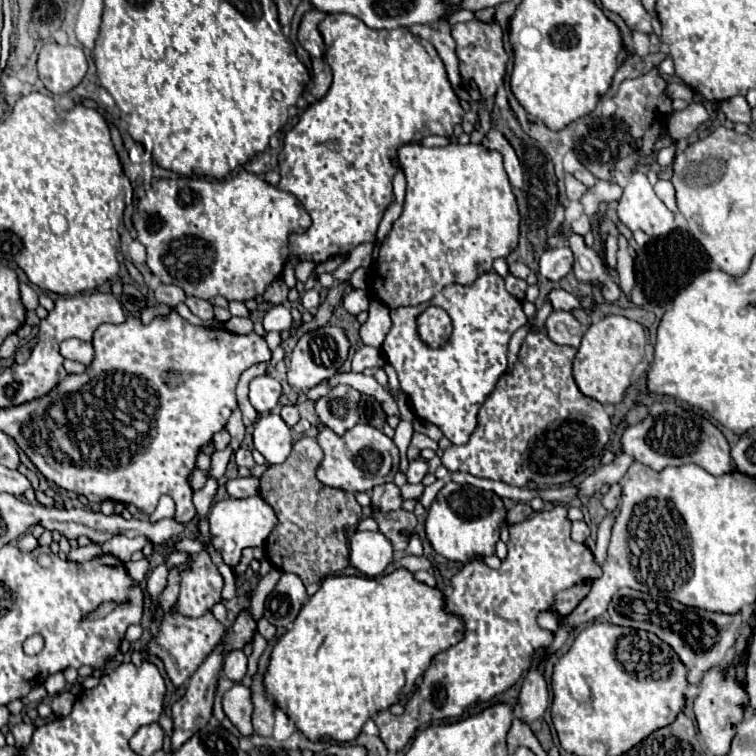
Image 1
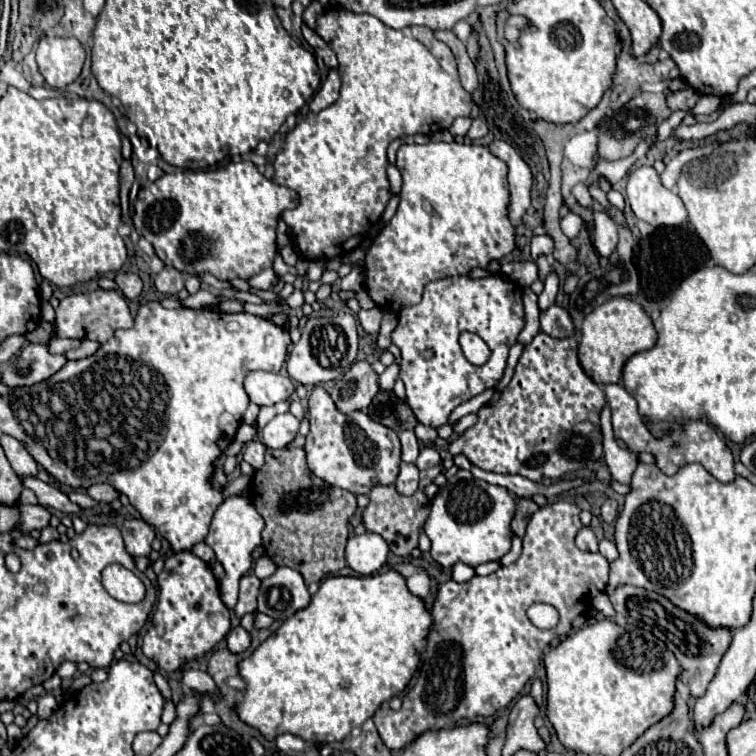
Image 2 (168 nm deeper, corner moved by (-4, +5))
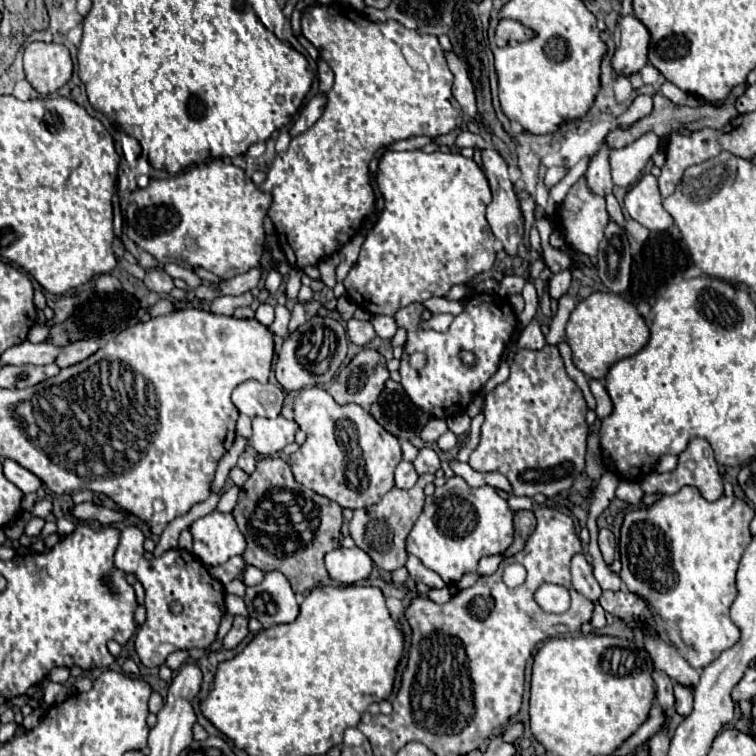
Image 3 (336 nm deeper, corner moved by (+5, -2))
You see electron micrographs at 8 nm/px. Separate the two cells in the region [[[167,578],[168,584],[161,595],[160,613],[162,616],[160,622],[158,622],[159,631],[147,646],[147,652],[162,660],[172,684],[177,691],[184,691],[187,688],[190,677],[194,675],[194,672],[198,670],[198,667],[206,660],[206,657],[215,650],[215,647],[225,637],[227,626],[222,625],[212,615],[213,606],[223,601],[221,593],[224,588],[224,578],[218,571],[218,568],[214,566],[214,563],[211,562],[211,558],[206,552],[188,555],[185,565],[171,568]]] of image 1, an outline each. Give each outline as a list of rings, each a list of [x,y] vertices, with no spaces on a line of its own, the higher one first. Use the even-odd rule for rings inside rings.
[[[208,553],[188,555],[185,568],[180,572],[179,593],[171,612],[185,618],[200,618],[223,601],[223,588],[224,578]]]
[[[178,565],[169,570],[168,584],[161,595],[160,613],[162,616],[158,622],[159,631],[147,646],[148,654],[162,660],[165,671],[177,691],[184,691],[187,688],[190,677],[194,675],[206,657],[215,650],[219,642],[224,639],[227,628],[226,625],[222,625],[214,618],[212,611],[200,616],[200,618],[185,618],[181,614],[171,612],[178,597],[180,572],[183,568],[185,565]]]

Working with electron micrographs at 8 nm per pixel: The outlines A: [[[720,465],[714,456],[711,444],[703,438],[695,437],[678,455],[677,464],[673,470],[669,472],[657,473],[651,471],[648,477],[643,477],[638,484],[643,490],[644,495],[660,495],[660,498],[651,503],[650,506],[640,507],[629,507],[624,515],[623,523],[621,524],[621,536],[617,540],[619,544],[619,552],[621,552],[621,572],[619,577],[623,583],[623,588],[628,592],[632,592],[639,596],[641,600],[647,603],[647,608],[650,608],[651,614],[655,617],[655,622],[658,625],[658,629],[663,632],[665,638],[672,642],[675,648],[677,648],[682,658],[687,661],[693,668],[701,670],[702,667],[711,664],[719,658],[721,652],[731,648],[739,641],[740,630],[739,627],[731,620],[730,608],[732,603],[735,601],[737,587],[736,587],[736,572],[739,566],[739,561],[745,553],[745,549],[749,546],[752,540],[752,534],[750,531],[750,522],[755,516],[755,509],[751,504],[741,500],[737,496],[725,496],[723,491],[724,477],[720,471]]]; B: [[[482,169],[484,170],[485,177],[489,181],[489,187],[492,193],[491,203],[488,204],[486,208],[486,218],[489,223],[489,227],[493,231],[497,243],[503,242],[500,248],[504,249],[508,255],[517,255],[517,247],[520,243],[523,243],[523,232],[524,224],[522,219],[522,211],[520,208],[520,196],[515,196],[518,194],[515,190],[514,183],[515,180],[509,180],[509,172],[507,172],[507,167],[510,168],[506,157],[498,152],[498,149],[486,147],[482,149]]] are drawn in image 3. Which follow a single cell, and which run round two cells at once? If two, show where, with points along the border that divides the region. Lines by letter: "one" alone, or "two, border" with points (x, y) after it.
A: two, border (660, 495), (674, 493), (683, 485), (694, 485), (710, 501), (723, 495)
B: one

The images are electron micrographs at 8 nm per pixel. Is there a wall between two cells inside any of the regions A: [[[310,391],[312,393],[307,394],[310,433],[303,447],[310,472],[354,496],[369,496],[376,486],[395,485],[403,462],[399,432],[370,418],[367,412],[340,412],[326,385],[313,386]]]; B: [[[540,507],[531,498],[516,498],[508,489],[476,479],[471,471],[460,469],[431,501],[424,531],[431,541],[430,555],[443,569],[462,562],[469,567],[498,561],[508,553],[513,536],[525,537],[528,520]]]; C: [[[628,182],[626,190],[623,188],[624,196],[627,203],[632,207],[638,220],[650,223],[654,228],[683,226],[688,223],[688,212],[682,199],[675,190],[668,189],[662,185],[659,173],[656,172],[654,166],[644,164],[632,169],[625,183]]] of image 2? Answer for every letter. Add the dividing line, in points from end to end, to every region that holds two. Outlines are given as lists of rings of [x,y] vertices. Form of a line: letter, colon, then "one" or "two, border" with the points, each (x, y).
A: one
B: two, border (516, 498), (516, 507), (510, 524), (510, 528), (515, 535)
C: one

